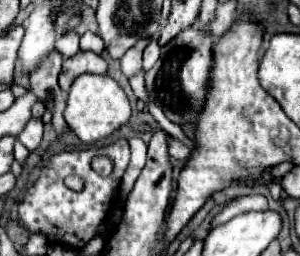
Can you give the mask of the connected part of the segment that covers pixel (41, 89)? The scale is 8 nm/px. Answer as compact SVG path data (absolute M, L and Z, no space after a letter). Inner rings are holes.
M52 51L32 73L30 73L30 91L44 101L46 109L52 111L52 125L56 133L62 133L68 125L64 123L64 107L66 107L66 93L58 87L58 73L62 69L62 55Z

